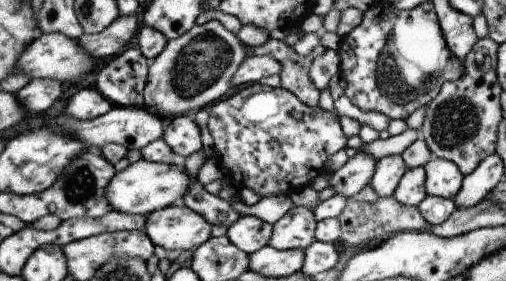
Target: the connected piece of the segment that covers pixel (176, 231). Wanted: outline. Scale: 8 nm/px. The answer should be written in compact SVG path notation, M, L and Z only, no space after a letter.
M175 203L149 212L143 231L153 246L161 246L166 251L193 250L208 240L210 227L202 216Z

